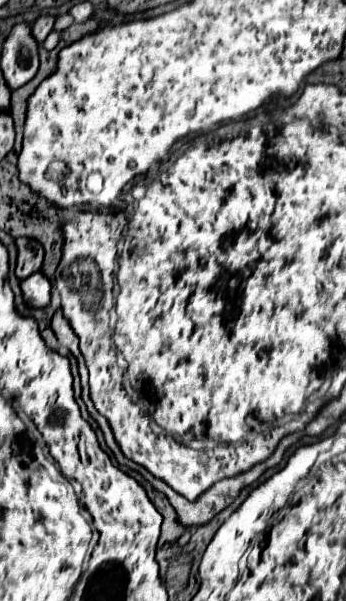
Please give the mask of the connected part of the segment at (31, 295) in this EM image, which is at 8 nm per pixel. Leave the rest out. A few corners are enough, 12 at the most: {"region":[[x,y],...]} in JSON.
{"region":[[42,272],[20,282],[22,298],[32,308],[50,302],[50,282]]}

